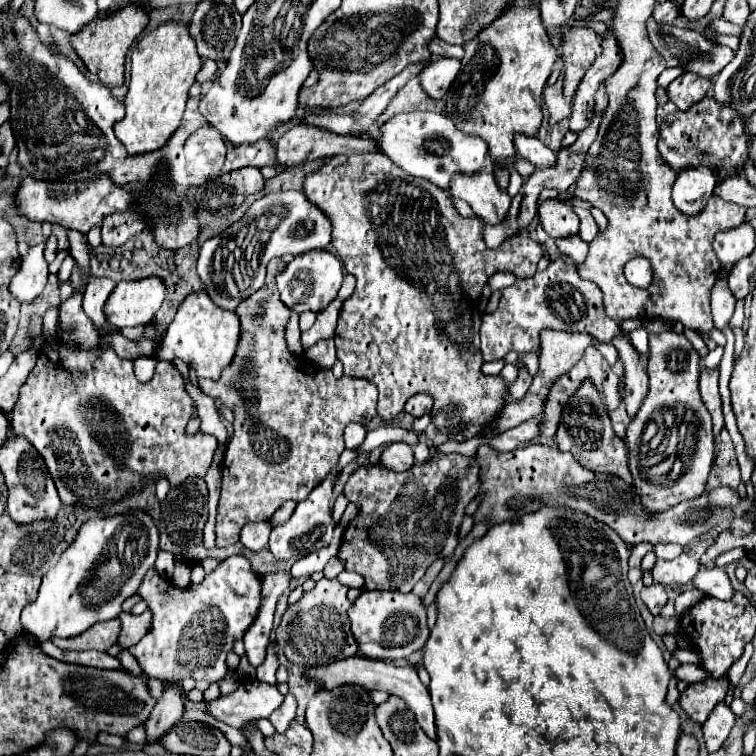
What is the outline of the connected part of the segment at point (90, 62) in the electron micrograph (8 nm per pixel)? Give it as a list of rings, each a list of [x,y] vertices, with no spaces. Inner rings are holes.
[[[125,5],[119,11],[105,13],[97,21],[89,23],[83,31],[75,33],[71,37],[71,45],[85,63],[85,67],[99,77],[99,81],[105,87],[119,87],[123,85],[123,73],[125,73],[125,55],[135,41],[135,37],[145,29],[149,21],[149,15],[139,5]]]

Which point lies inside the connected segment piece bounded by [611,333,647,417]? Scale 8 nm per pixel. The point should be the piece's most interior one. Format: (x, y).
(635, 377)

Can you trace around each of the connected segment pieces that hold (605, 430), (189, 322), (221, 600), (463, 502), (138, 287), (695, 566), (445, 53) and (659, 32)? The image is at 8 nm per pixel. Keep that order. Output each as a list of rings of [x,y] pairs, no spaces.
[[[583,383],[579,391],[573,395],[573,399],[565,405],[561,423],[555,435],[559,451],[571,453],[585,469],[597,471],[597,473],[607,473],[621,477],[629,485],[633,485],[633,477],[629,473],[629,461],[627,461],[627,445],[621,437],[615,435],[611,427],[611,419],[607,415],[605,403],[601,393],[595,389],[593,383]]]
[[[197,291],[187,295],[187,299],[181,303],[175,319],[167,327],[167,335],[159,343],[155,357],[163,361],[183,359],[197,371],[197,377],[207,377],[217,381],[221,377],[221,371],[229,367],[235,357],[235,349],[239,345],[239,333],[241,333],[241,325],[237,313],[217,307],[207,297],[205,291]]]
[[[231,555],[221,561],[213,573],[207,573],[201,583],[191,583],[185,589],[177,587],[169,577],[151,567],[135,595],[147,603],[153,615],[145,637],[129,647],[129,653],[137,659],[143,675],[165,683],[181,683],[185,677],[213,683],[225,677],[227,653],[233,649],[235,641],[243,639],[243,633],[255,621],[255,613],[259,613],[261,581],[247,557]]]
[[[451,453],[451,455],[433,455],[427,463],[423,465],[413,465],[409,471],[403,471],[403,473],[395,473],[395,471],[389,471],[381,465],[369,465],[369,467],[359,467],[351,479],[347,481],[345,485],[345,497],[353,503],[357,503],[361,507],[359,515],[355,521],[349,523],[349,527],[345,529],[343,533],[343,541],[341,541],[341,559],[345,561],[345,569],[347,571],[355,571],[359,573],[363,579],[365,579],[365,587],[363,589],[383,589],[383,591],[401,591],[401,593],[409,593],[413,589],[413,585],[425,575],[427,567],[435,561],[435,559],[449,559],[457,547],[457,529],[463,521],[463,513],[465,513],[465,507],[475,499],[479,491],[479,465],[475,461],[475,457],[463,457],[459,453]]]
[[[157,277],[139,281],[121,281],[105,303],[105,317],[117,327],[135,327],[149,323],[163,305],[165,289]]]
[[[683,553],[673,561],[657,561],[653,567],[653,581],[665,587],[681,587],[693,581],[699,573],[699,561]]]
[[[433,37],[429,41],[429,51],[433,57],[455,57],[455,59],[461,59],[463,57],[463,47],[459,45],[447,45],[445,41]]]
[[[653,17],[647,21],[647,31],[653,47],[663,55],[667,61],[667,67],[683,67],[685,73],[699,73],[701,77],[711,79],[713,75],[721,73],[723,67],[735,57],[735,51],[723,45],[709,43],[701,33],[695,33],[691,29],[679,29],[673,25],[659,25],[653,21]]]

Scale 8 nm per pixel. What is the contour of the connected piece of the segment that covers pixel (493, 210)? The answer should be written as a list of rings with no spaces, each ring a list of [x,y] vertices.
[[[481,169],[477,177],[453,177],[449,193],[453,199],[467,201],[487,225],[501,223],[511,205],[511,197],[497,187],[493,173],[487,169]]]

